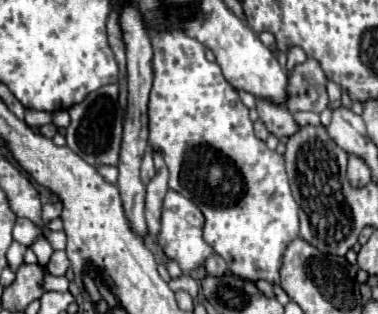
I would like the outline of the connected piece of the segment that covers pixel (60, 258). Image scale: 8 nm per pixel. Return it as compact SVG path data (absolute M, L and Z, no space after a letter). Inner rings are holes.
M54 250L52 256L50 256L50 262L48 262L48 272L54 274L54 276L64 276L66 270L68 270L70 262L68 262L68 256L64 250Z

